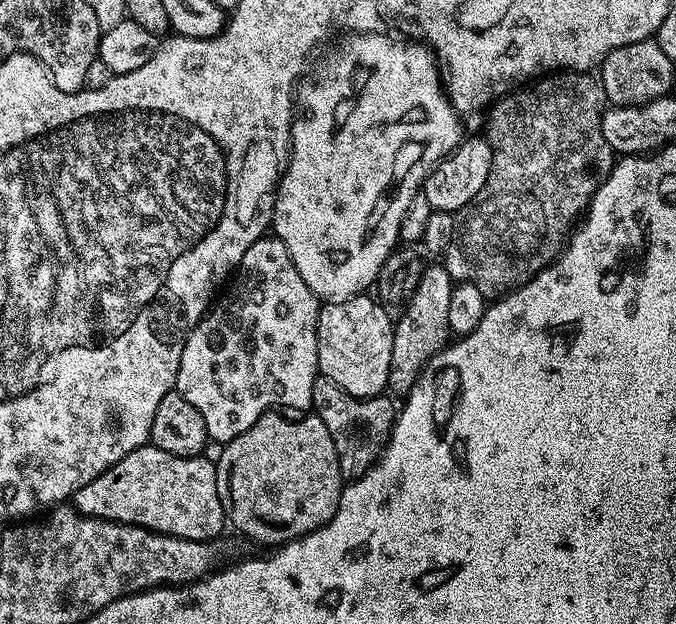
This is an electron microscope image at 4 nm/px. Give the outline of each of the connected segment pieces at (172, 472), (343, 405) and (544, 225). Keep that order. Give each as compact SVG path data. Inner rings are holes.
M155 446L139 448L94 478L94 482L82 486L74 497L74 507L82 516L96 516L99 520L113 520L119 524L136 524L151 532L187 540L215 541L224 524L226 528L226 500L222 495L217 465L204 459L203 455L175 456Z
M317 375L312 391L312 408L318 410L326 430L334 438L334 450L338 454L340 475L355 478L366 474L374 467L392 437L392 427L396 425L398 408L387 400L387 395L351 396L332 380Z
M566 74L563 78L549 79L547 82L539 81L526 95L512 97L512 100L503 99L503 103L494 106L494 110L487 113L488 140L486 140L486 144L487 147L492 149L492 169L482 186L482 190L463 213L463 216L465 215L464 220L462 216L462 223L459 225L454 243L449 246L442 257L444 268L451 274L453 281L473 284L478 286L478 290L484 292L485 297L499 298L511 292L514 288L521 288L527 280L534 279L538 273L549 267L559 257L566 247L566 241L569 239L574 225L581 219L582 213L590 203L592 193L598 187L598 181L592 174L589 161L587 159L584 161L584 144L580 140L588 140L592 135L594 137L597 135L600 117L605 107L604 88L595 75L581 74L572 77L572 75Z

